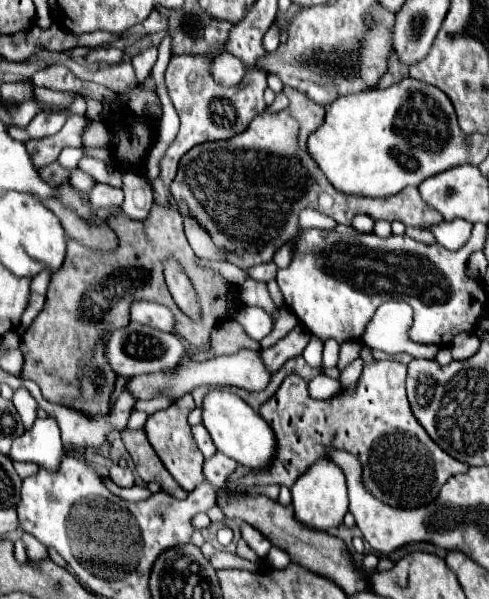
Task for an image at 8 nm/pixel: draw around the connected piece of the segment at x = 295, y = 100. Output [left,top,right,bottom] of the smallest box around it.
[170,86,442,270]

